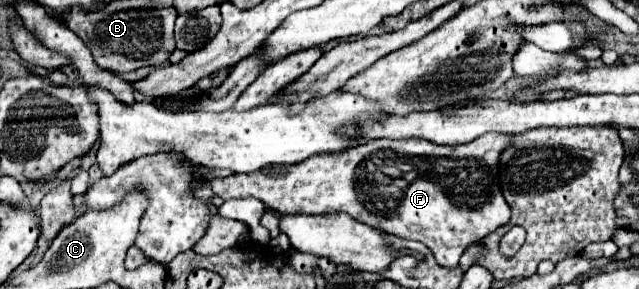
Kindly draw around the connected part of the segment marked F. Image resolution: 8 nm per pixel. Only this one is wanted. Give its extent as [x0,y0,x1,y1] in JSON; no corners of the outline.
[211,133,511,269]

